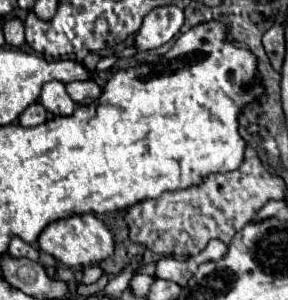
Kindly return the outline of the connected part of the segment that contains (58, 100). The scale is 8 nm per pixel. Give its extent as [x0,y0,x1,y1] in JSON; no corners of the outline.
[39,80,75,116]

